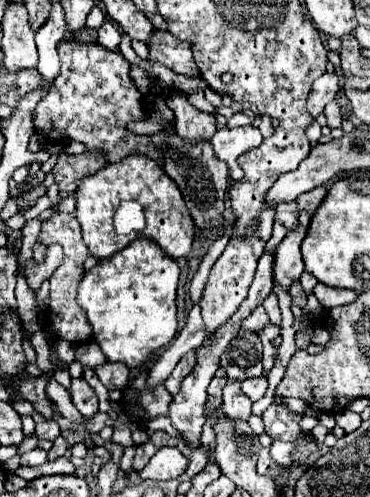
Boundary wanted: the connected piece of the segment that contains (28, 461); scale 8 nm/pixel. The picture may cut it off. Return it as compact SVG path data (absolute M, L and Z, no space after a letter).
M32 449L32 451L28 451L28 453L22 453L22 459L20 459L20 463L22 465L42 465L42 463L46 463L48 461L48 453L44 451L44 449Z

